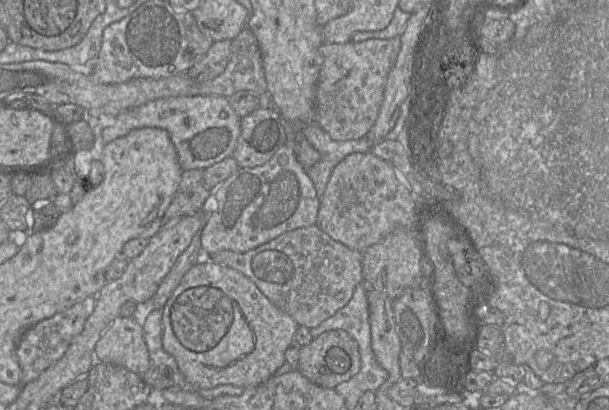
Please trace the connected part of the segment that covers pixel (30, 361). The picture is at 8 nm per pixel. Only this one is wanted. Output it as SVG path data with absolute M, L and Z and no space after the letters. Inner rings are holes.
M89 296L67 310L38 322L23 334L16 348L16 356L22 373L22 385L36 380L43 371L65 354L72 340L82 332L87 319L94 311L95 305L96 298Z

